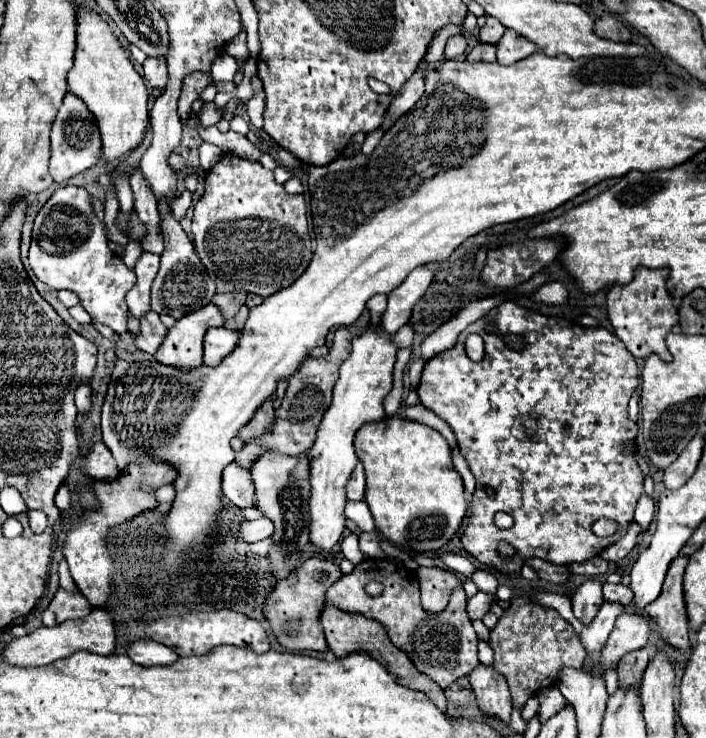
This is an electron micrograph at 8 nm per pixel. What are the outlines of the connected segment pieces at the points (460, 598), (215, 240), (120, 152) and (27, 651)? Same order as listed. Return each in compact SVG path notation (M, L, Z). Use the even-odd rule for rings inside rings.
M373 559L355 565L355 569L349 575L341 575L327 591L325 601L333 603L335 607L343 611L353 611L353 613L363 613L365 617L377 619L383 623L383 627L389 633L389 639L393 641L395 647L405 651L413 665L429 675L439 687L449 687L453 681L457 681L463 675L469 675L477 665L477 633L471 625L471 619L467 615L467 595L463 589L455 589L449 605L445 611L433 615L427 613L421 607L419 601L419 583L417 575L409 571L407 567L385 561L385 559ZM369 581L377 581L383 585L383 593L377 597L371 597L365 591L365 585Z
M225 153L205 177L205 191L193 209L193 243L201 263L211 275L229 281L237 291L257 293L261 297L289 287L311 263L311 233L303 197L289 195L283 185L275 183L273 171L267 171L261 163L231 153Z
M79 5L77 15L77 51L75 65L67 75L69 91L77 95L97 119L103 141L103 161L111 163L133 151L149 127L147 97L149 91L141 75L133 69L109 25L91 9Z
M93 609L91 615L85 619L71 619L55 627L39 627L33 629L25 637L15 637L5 649L1 651L1 659L7 659L9 665L19 667L39 667L49 665L57 659L69 657L77 651L89 651L97 655L111 655L115 651L115 633L113 633L113 617L105 609Z

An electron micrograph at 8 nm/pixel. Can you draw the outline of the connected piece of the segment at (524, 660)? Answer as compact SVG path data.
M513 601L505 617L501 617L499 625L491 631L489 643L495 651L493 667L505 675L513 707L517 709L523 709L525 701L539 689L551 687L563 667L581 669L585 659L585 649L577 641L573 627L557 611L537 607L531 601Z

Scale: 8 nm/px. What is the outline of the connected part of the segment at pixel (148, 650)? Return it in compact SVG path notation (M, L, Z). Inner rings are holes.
M143 639L143 641L131 641L127 647L127 655L139 663L139 665L171 665L177 661L177 653L171 647L165 647L157 641Z

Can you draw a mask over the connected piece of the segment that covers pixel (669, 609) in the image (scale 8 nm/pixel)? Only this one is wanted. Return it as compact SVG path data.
M689 557L673 559L659 599L645 607L645 615L651 615L657 621L661 637L679 649L689 647L689 619L683 593L683 575L687 561Z

